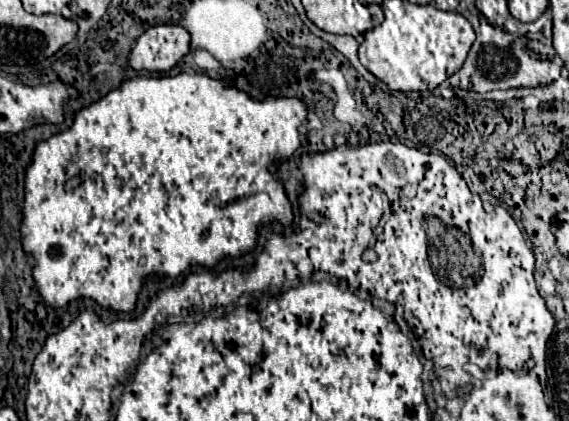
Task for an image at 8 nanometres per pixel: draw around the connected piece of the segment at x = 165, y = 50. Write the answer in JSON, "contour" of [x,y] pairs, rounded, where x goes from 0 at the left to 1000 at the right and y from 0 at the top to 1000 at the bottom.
{"contour":[[[269,62],[237,100],[223,157],[234,166],[297,171],[336,119],[336,86],[322,62]]]}

